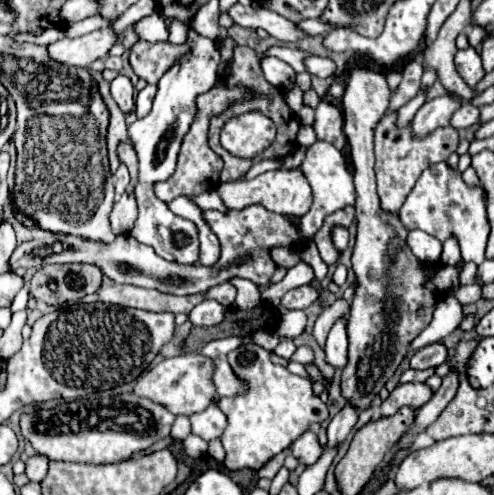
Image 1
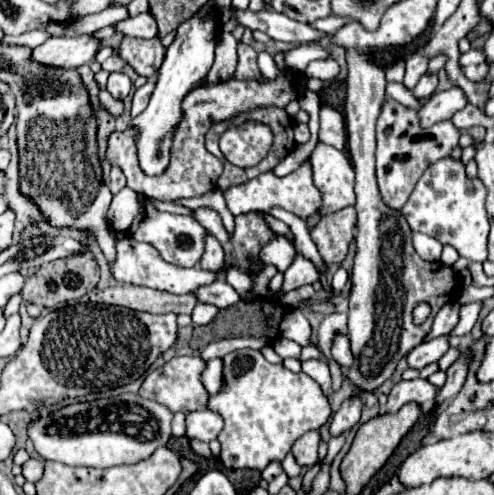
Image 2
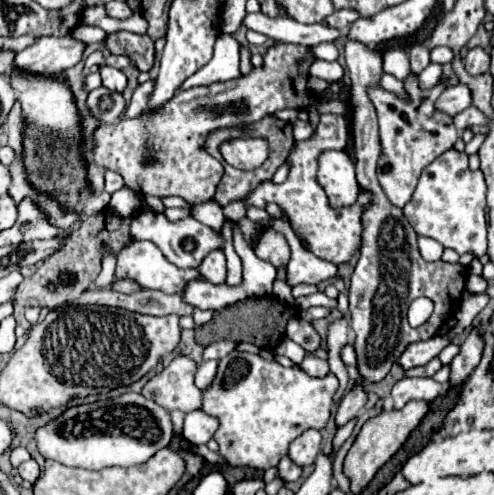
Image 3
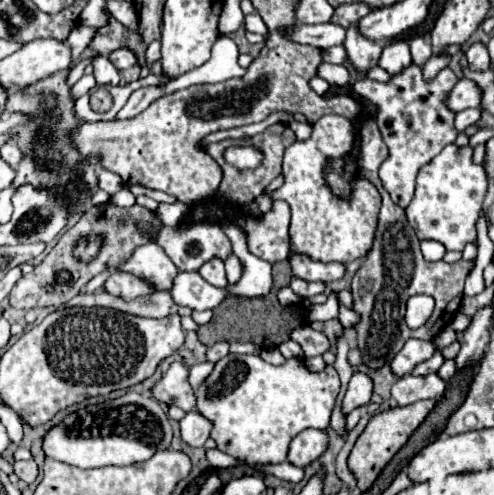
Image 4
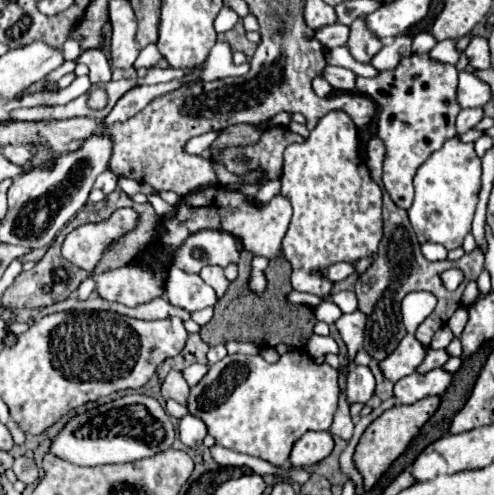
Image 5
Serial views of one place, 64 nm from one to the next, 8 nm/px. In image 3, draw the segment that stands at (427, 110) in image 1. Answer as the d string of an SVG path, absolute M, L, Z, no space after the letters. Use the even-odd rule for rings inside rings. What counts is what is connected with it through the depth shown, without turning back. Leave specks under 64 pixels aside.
M456 84L456 86L446 88L438 96L434 108L440 112L446 112L448 116L454 116L462 112L464 108L468 108L470 104L472 104L472 96L468 96L468 88L464 88L464 84Z

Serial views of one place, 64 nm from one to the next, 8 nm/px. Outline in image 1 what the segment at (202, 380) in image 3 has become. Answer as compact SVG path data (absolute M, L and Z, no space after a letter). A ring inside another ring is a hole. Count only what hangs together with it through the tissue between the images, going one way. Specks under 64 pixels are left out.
M218 358L216 360L216 390L218 390L218 396L224 398L224 396L238 396L238 394L244 394L246 392L246 382L234 374L232 366L224 360L224 358Z

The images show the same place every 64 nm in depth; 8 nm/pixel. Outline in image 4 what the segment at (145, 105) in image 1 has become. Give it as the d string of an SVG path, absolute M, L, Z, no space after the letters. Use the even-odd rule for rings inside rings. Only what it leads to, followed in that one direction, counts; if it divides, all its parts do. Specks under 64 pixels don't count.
M144 86L144 88L138 88L132 92L132 96L128 98L126 106L118 112L118 118L134 118L138 116L142 110L146 110L160 94L160 88L158 86Z

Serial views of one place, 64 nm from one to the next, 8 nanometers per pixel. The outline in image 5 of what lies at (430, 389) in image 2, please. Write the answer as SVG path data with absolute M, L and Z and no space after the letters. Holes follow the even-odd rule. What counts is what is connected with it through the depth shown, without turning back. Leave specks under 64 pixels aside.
M436 368L426 374L410 374L394 384L394 398L398 404L414 404L428 396L442 396L452 382L452 374Z

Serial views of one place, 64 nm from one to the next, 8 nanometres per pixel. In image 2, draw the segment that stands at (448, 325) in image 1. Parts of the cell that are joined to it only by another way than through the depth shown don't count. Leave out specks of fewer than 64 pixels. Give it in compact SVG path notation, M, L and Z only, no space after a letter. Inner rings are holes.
M448 302L440 308L440 312L434 316L434 324L432 324L432 330L424 336L424 342L432 340L432 338L438 338L438 336L446 336L454 330L454 326L458 324L458 318L460 318L460 302Z

